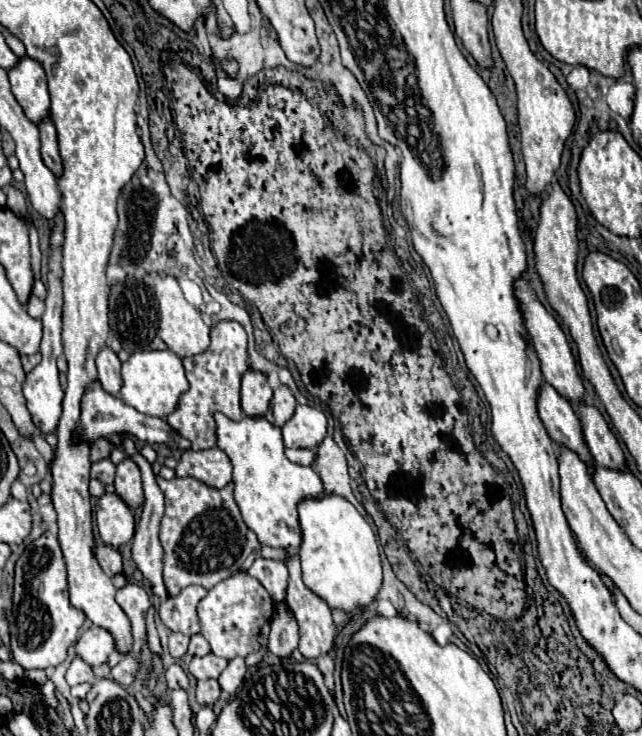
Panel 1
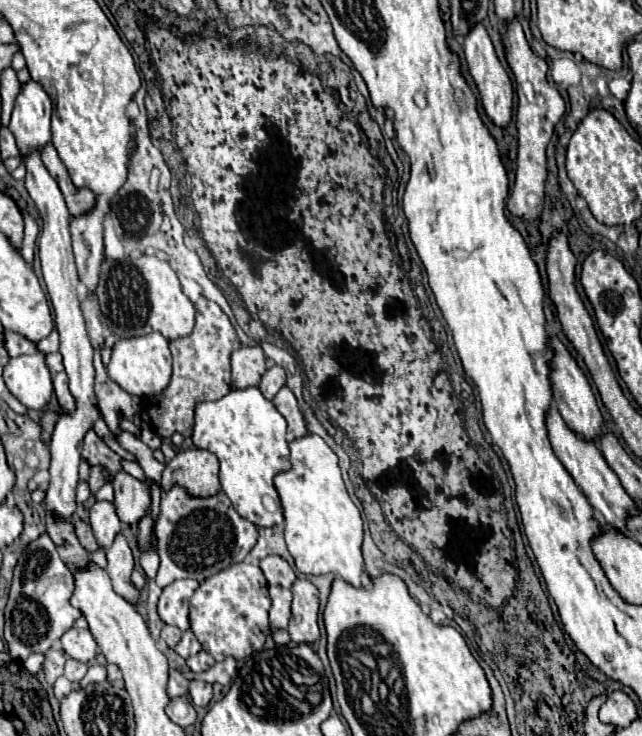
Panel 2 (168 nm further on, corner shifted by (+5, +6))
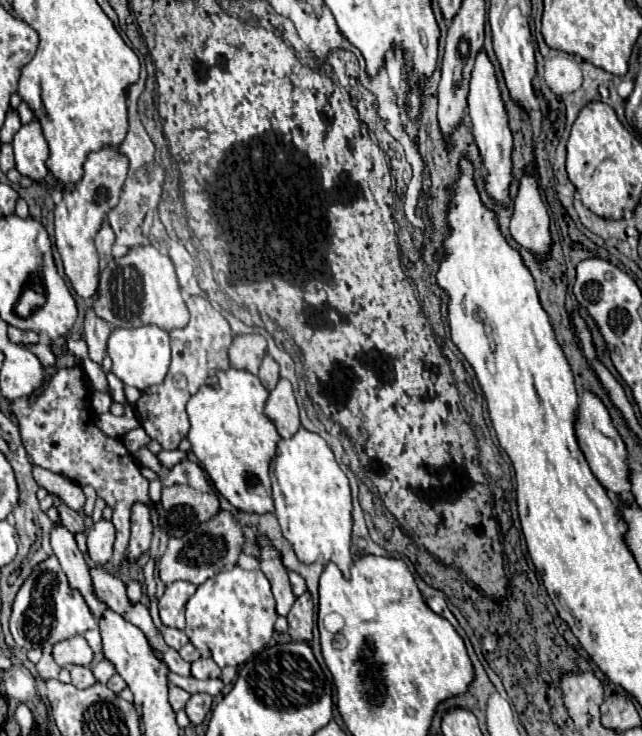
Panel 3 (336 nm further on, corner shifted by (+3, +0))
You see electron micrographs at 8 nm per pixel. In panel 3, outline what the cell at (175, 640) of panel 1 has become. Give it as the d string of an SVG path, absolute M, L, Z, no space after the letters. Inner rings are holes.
M162 628L162 636L166 640L166 644L174 650L180 650L184 644L188 644L188 636L182 632L182 630L176 630L176 628Z

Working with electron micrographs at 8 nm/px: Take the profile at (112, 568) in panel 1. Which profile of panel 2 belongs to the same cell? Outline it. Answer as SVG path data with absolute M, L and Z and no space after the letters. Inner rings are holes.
M74 518L74 532L76 532L80 544L82 544L88 552L94 552L94 550L100 548L98 542L96 542L96 538L94 538L94 534L92 534L92 530L90 530L90 526L88 526L84 520Z

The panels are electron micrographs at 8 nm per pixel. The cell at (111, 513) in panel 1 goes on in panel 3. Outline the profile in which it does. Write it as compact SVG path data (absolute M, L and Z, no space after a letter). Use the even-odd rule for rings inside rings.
M110 520L96 522L88 536L88 556L94 560L94 564L104 566L112 558L112 544L114 544L114 524Z

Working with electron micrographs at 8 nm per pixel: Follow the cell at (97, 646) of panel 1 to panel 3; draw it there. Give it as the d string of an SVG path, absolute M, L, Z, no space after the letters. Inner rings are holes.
M74 636L74 638L62 640L54 646L54 660L62 668L70 666L70 664L88 666L92 662L92 648L84 640L84 636Z

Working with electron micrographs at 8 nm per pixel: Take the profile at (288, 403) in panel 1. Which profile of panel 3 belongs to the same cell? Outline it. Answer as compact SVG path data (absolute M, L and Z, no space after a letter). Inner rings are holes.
M270 354L264 356L264 362L262 362L260 372L258 372L258 378L260 378L260 382L262 382L262 386L266 390L274 390L276 388L278 380L280 380L280 370L278 370L276 360Z

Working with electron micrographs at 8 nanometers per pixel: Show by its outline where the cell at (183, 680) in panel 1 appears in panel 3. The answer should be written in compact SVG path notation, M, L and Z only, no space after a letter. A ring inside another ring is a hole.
M170 684L168 686L168 692L170 692L170 704L172 704L172 708L178 712L178 710L182 710L184 706L186 706L186 702L188 702L188 698L190 698L190 694L186 692L186 690L182 690L182 688L178 688L178 686L174 686L174 684Z

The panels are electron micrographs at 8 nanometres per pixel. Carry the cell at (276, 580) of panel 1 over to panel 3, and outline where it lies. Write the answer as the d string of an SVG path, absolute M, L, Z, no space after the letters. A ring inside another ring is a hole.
M288 572L288 576L290 576L290 584L292 584L294 596L302 596L302 594L306 592L306 582L304 582L304 578L302 578L300 574L296 574L296 572Z

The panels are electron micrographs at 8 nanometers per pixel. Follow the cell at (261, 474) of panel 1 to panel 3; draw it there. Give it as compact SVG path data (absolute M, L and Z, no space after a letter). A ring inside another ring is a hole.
M228 368L226 372L218 372L218 388L202 386L188 400L188 416L190 416L190 434L188 440L192 444L192 452L196 454L200 466L208 472L214 488L236 508L248 514L272 514L274 500L270 492L270 462L276 454L278 442L282 440L276 424L264 414L264 406L268 400L268 390L262 388L260 380L244 370Z

